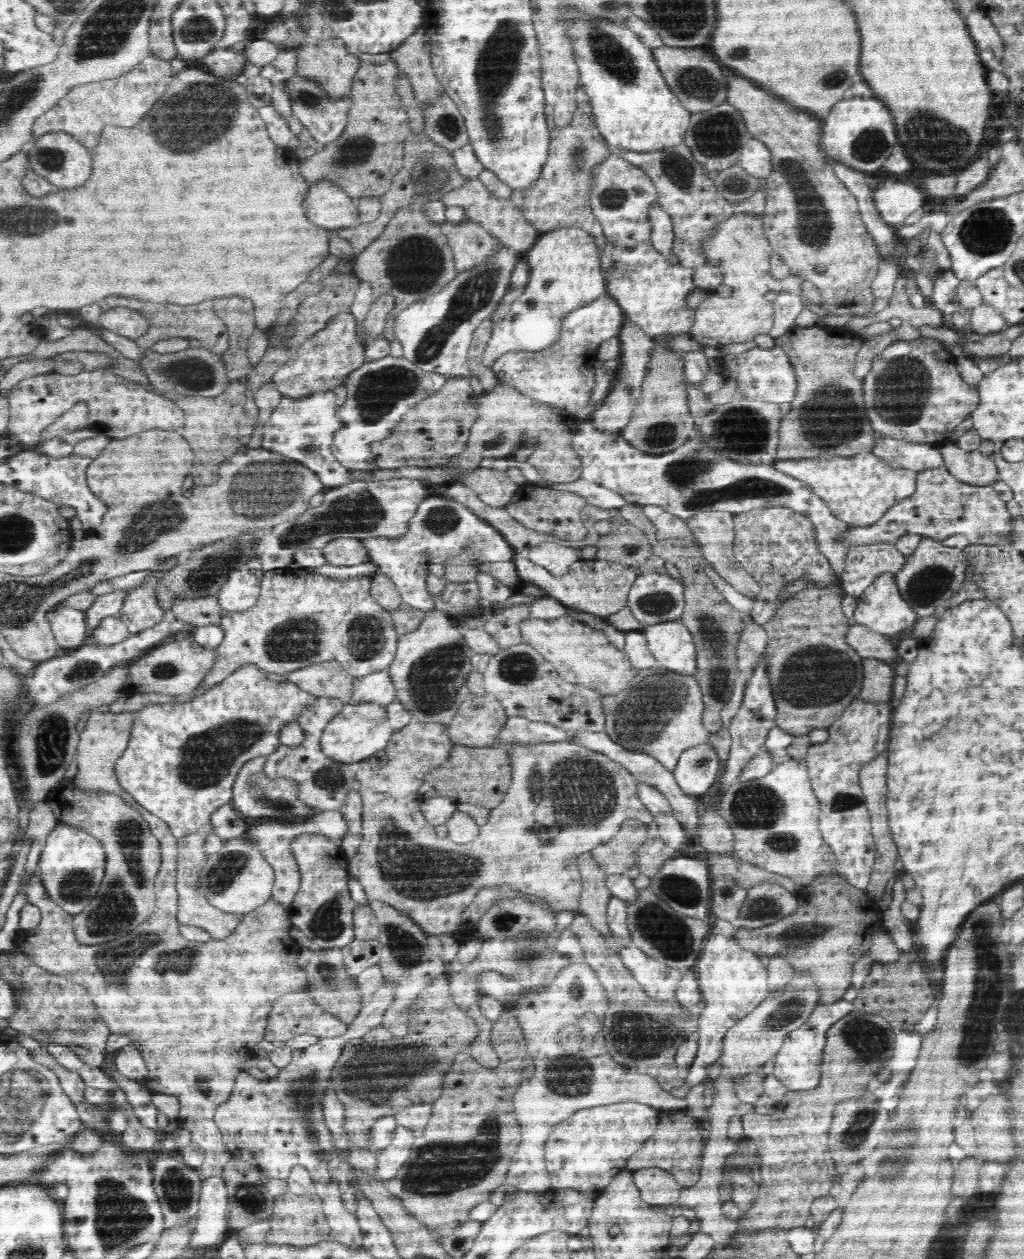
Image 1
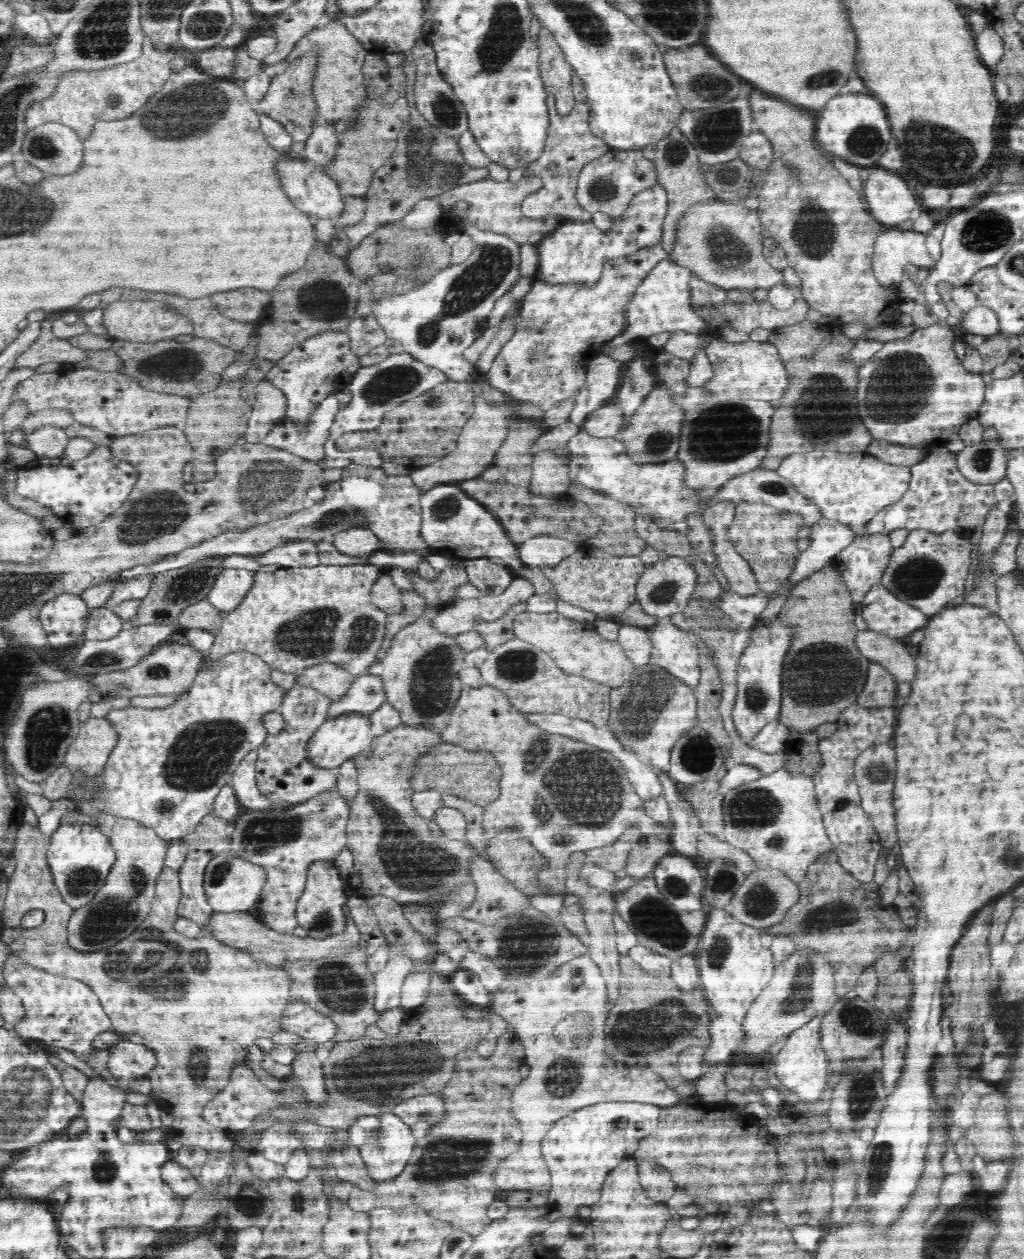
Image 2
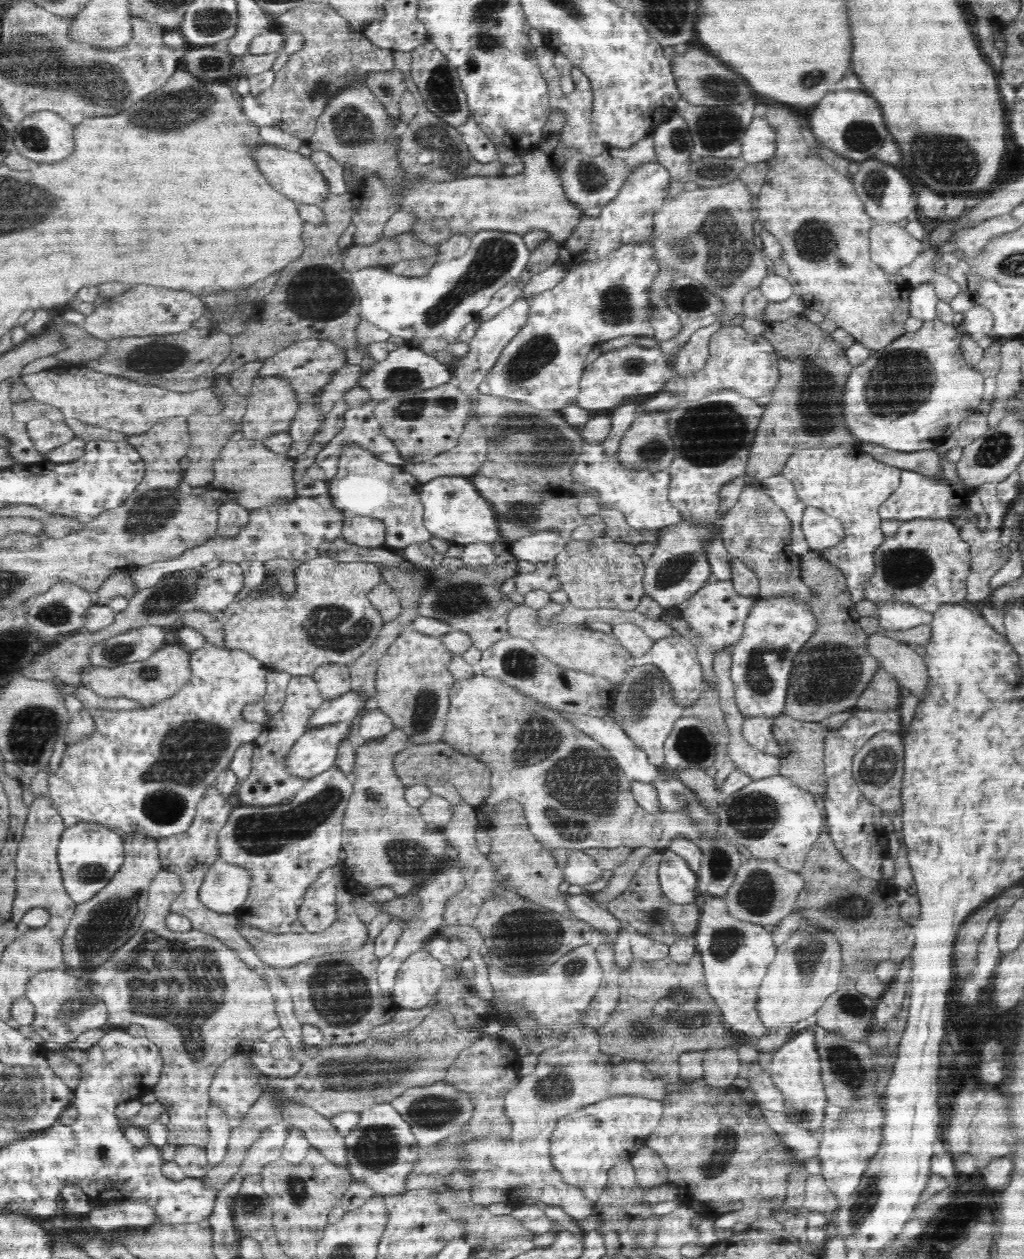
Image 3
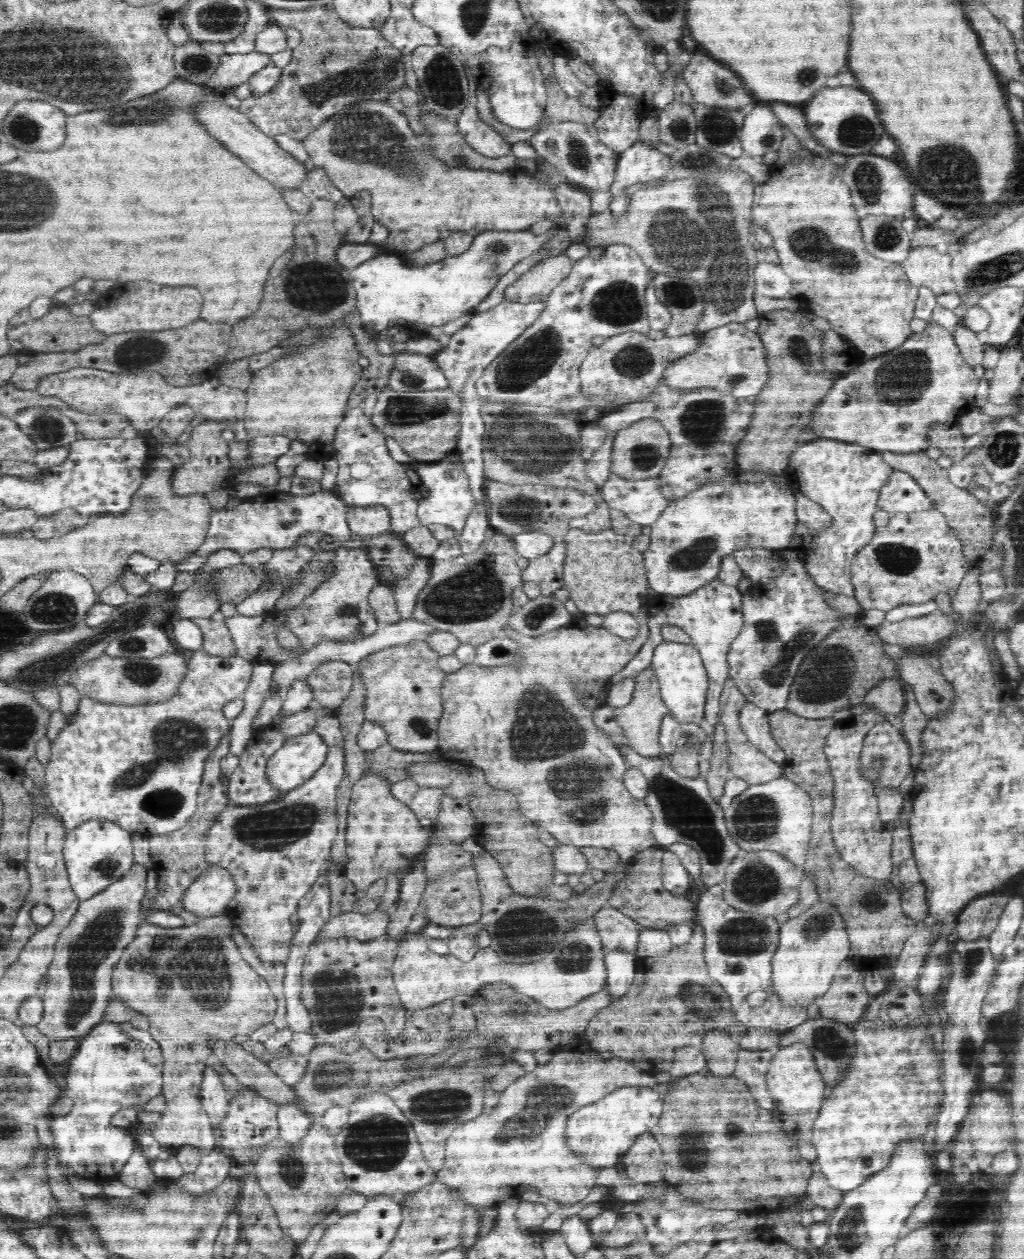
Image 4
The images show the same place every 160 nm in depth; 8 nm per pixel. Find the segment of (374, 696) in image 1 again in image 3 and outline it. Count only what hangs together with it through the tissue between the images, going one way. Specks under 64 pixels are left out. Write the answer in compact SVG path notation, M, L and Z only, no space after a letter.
M356 691L347 692L333 700L325 700L310 718L308 730L327 724L352 721L365 710L366 704L367 698Z

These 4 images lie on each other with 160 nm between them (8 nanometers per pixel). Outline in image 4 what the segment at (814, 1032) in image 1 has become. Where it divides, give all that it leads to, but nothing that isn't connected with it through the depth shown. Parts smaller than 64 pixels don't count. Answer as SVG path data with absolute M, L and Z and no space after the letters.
M792 1043L786 1048L778 1048L778 1052L772 1057L772 1066L768 1070L768 1090L776 1102L776 1112L780 1114L794 1114L794 1112L804 1112L804 1110L818 1110L822 1100L824 1100L824 1088L826 1084L822 1082L816 1064L814 1064L813 1054L804 1043Z

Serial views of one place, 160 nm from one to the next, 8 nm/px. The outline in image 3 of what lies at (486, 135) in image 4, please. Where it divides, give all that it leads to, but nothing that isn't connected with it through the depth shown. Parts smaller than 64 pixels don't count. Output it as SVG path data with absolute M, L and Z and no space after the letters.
M471 116L458 131L474 160L481 164L489 164L498 160L496 145L480 130L479 124Z

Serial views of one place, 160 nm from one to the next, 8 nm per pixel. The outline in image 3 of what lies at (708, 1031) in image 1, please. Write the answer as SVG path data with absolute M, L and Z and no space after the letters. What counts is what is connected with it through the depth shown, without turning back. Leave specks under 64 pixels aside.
M706 896L698 928L694 934L697 950L701 954L705 983L710 996L716 1001L724 1022L728 1022L741 1036L760 1039L765 1034L775 1032L766 1028L756 1010L759 986L766 976L768 966L772 964L777 946L771 933L764 926L732 917L724 897Z

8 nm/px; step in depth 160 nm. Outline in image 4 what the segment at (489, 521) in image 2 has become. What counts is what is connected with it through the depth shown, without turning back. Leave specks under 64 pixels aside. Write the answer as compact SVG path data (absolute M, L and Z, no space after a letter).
M444 458L436 463L424 463L420 468L418 476L429 492L428 497L423 498L418 506L420 524L426 527L430 524L443 524L455 530L456 534L462 532L472 508L476 506L476 499L470 492L468 476L462 464L463 462L458 458Z

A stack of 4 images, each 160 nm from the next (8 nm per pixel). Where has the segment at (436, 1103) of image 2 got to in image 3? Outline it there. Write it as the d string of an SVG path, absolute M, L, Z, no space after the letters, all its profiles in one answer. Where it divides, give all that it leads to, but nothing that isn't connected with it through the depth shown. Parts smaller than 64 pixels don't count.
M432 1084L428 1088L410 1088L404 1092L404 1096L392 1100L392 1106L402 1114L402 1118L412 1126L414 1137L418 1140L420 1148L426 1152L426 1148L436 1148L438 1140L448 1138L450 1134L456 1134L462 1130L462 1126L472 1118L474 1106L470 1104L470 1098L464 1092L458 1092L450 1084Z

